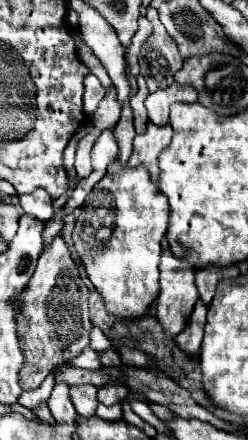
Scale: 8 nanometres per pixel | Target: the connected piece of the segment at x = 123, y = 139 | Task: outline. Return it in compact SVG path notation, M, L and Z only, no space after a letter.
M126 101L124 107L122 107L120 121L118 121L116 127L114 127L114 135L116 135L116 141L118 141L118 145L120 145L118 157L120 157L122 165L126 165L126 163L128 163L128 157L130 157L130 153L132 153L132 139L134 139L134 135L136 135L136 133L134 133L134 125L132 125L132 109L130 109L128 101Z

